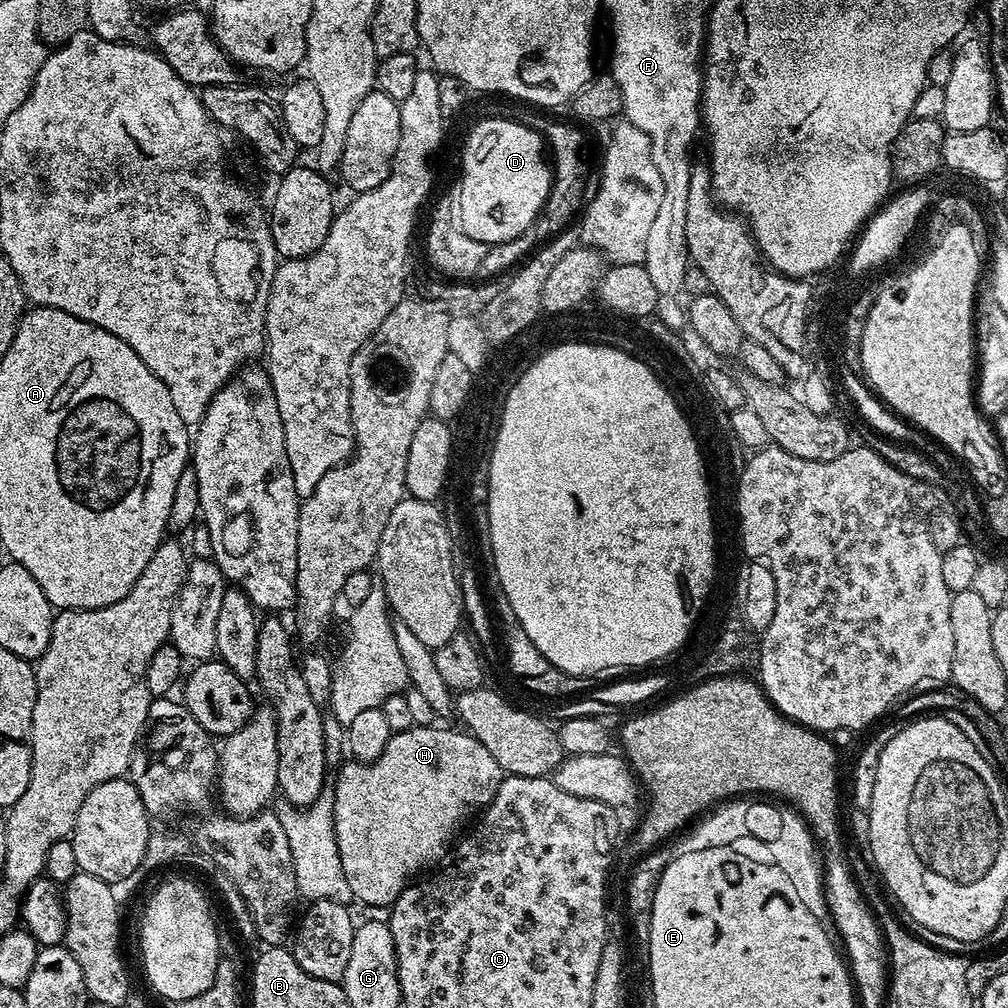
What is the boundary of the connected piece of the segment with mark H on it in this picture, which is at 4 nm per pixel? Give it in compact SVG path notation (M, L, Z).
M440 727L407 728L393 735L386 750L376 760L340 764L334 787L333 824L338 854L353 891L353 901L361 900L372 908L387 909L409 884L429 871L427 868L431 864L439 865L449 855L454 844L452 835L495 798L506 773L498 766L494 754L490 754L490 750L486 750L471 732Z

